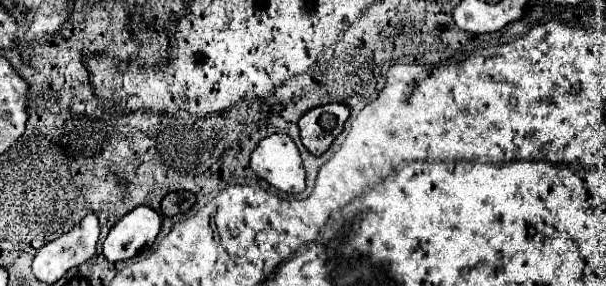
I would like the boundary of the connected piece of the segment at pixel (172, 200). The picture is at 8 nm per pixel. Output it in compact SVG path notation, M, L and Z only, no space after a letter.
M179 191L179 193L169 193L161 201L161 213L165 217L175 217L181 213L187 213L195 205L195 195L191 191Z

